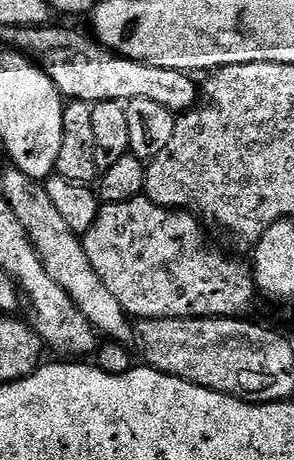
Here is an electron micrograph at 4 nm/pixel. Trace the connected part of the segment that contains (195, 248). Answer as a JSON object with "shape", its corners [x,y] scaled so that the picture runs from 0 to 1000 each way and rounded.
{"shape":[[[483,426],[476,430],[449,430],[429,439],[354,441],[330,459],[323,487],[310,487],[303,502],[276,517],[276,528],[296,548],[296,565],[310,565],[310,583],[323,583],[323,591],[337,591],[337,609],[350,609],[350,617],[364,617],[378,643],[391,643],[391,652],[405,652],[405,661],[418,661],[425,676],[456,693],[639,691],[646,685],[663,691],[803,691],[810,687],[844,685],[840,678],[857,670],[861,654],[881,648],[874,617],[861,611],[857,585],[837,572],[830,578],[806,561],[776,561],[752,543],[721,543],[697,528],[697,500],[680,487],[687,489],[653,463],[626,457],[565,454],[565,450],[517,439],[510,430]]]}

